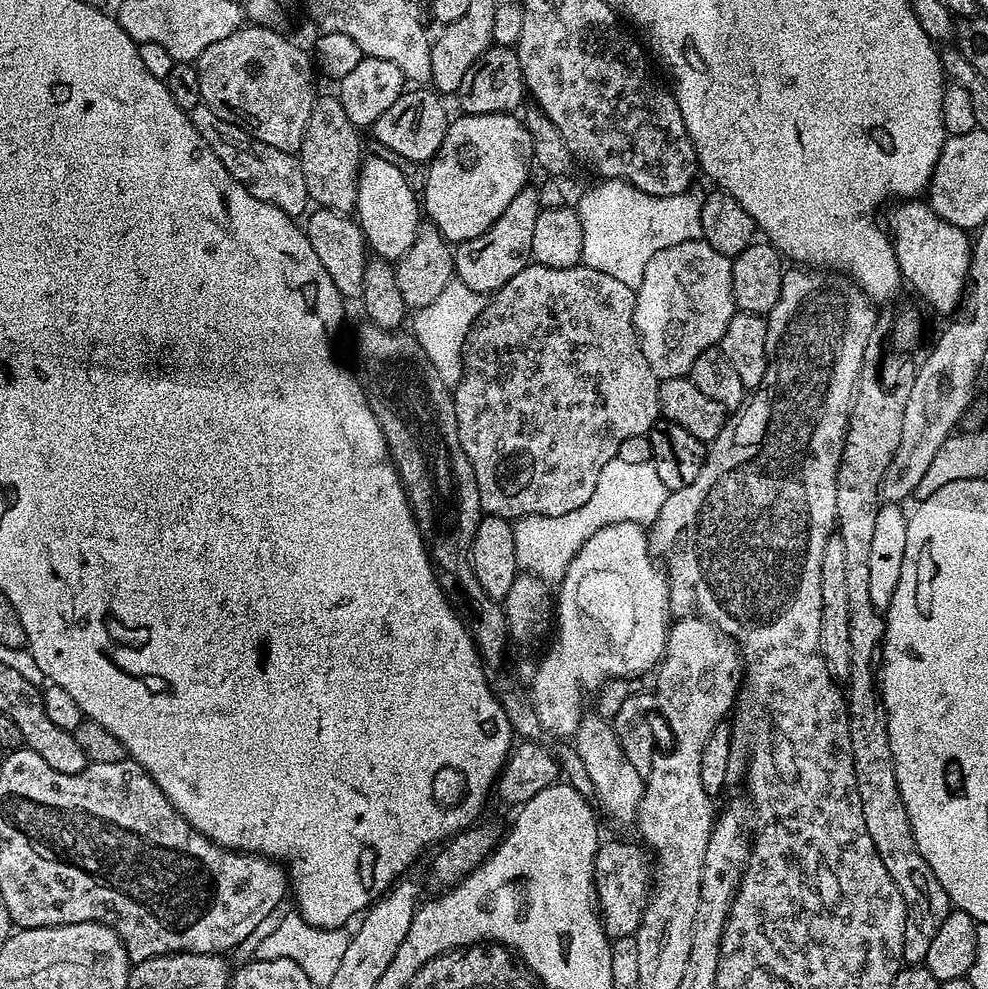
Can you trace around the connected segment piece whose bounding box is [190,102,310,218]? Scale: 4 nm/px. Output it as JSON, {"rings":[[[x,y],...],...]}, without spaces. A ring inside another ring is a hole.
{"rings":[[[203,102],[191,108],[190,115],[198,134],[202,134],[210,150],[218,154],[222,166],[230,170],[235,180],[245,184],[254,198],[262,202],[270,202],[270,206],[278,206],[278,210],[293,218],[303,217],[309,211],[306,178],[302,178],[299,155],[274,150],[274,146],[266,146],[266,142],[258,142],[234,122],[226,122],[218,118],[218,114],[214,114],[214,110],[210,110]]]}

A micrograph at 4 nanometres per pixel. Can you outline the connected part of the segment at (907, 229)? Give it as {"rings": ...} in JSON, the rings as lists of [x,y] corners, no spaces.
{"rings":[[[920,198],[897,199],[887,212],[886,228],[892,237],[901,277],[912,283],[913,290],[934,311],[955,313],[961,307],[969,285],[968,271],[972,262],[969,233],[937,216]]]}

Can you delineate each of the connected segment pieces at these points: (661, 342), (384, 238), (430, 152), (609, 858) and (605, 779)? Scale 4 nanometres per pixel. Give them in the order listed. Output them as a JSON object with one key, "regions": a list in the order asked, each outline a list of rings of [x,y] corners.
{"regions":[[[[703,238],[682,242],[678,246],[666,246],[666,250],[658,250],[658,254],[654,254],[654,258],[650,258],[650,262],[646,262],[646,274],[642,274],[642,282],[635,290],[634,326],[636,327],[636,337],[640,339],[640,349],[646,362],[650,362],[654,374],[659,376],[661,380],[669,380],[679,376],[687,377],[694,366],[694,358],[698,358],[698,354],[702,350],[715,348],[719,345],[722,334],[726,334],[726,326],[730,326],[730,318],[735,316],[738,311],[736,299],[732,293],[732,260],[718,254],[718,250],[714,250],[714,246],[710,246]]],[[[387,155],[384,156],[363,157],[354,216],[364,231],[369,249],[379,259],[395,262],[404,257],[410,246],[414,246],[416,231],[422,223],[422,204],[418,194],[410,190],[410,182],[406,182],[402,170],[398,170]]],[[[409,87],[398,98],[398,102],[394,102],[394,106],[390,106],[390,110],[386,110],[386,114],[382,114],[382,118],[378,118],[378,122],[372,125],[371,135],[376,135],[377,142],[382,147],[389,148],[384,150],[392,156],[410,158],[419,164],[431,161],[442,146],[442,138],[446,138],[446,130],[450,123],[450,115],[448,116],[440,100],[443,100],[441,93],[431,87]]],[[[604,842],[596,852],[596,898],[600,902],[604,931],[612,940],[636,935],[644,908],[650,899],[654,868],[649,853],[639,843],[636,844]]],[[[585,714],[576,731],[574,743],[576,752],[580,755],[580,764],[584,767],[583,775],[590,782],[594,782],[598,804],[608,811],[610,819],[631,825],[640,809],[645,777],[640,776],[638,770],[634,770],[630,758],[626,758],[611,723],[600,716]]]]}

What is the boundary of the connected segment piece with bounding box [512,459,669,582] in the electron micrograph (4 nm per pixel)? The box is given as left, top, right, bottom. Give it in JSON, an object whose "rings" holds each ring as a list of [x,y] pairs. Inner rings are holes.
{"rings":[[[617,459],[606,462],[594,495],[586,501],[586,506],[578,506],[578,510],[570,510],[570,514],[561,516],[521,516],[513,523],[514,550],[521,569],[545,582],[563,580],[573,558],[591,536],[611,524],[630,522],[651,525],[658,518],[668,493],[668,487],[662,478],[658,478],[658,470],[654,470],[652,463]]]}

